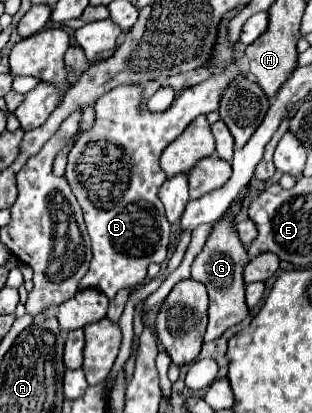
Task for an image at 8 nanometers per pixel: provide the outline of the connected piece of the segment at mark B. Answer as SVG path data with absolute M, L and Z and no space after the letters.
M229 64L221 72L213 74L205 82L187 88L183 94L179 94L173 104L165 112L149 112L149 110L139 110L141 106L141 96L143 96L143 86L141 84L127 84L127 86L117 86L115 90L103 94L95 102L95 122L93 128L83 132L75 146L69 152L69 164L67 164L67 182L83 210L85 216L85 226L91 236L91 250L93 250L93 260L87 270L87 274L79 280L79 290L81 288L97 288L107 294L107 298L115 298L117 290L127 288L127 286L139 286L145 276L147 276L147 266L151 262L161 264L167 258L167 246L169 246L169 236L171 236L171 224L167 222L163 214L163 204L157 196L161 184L167 180L165 172L159 166L161 152L187 128L191 120L195 120L199 114L209 114L219 108L223 90L227 86L235 86L237 78L243 74L243 68L239 64Z

